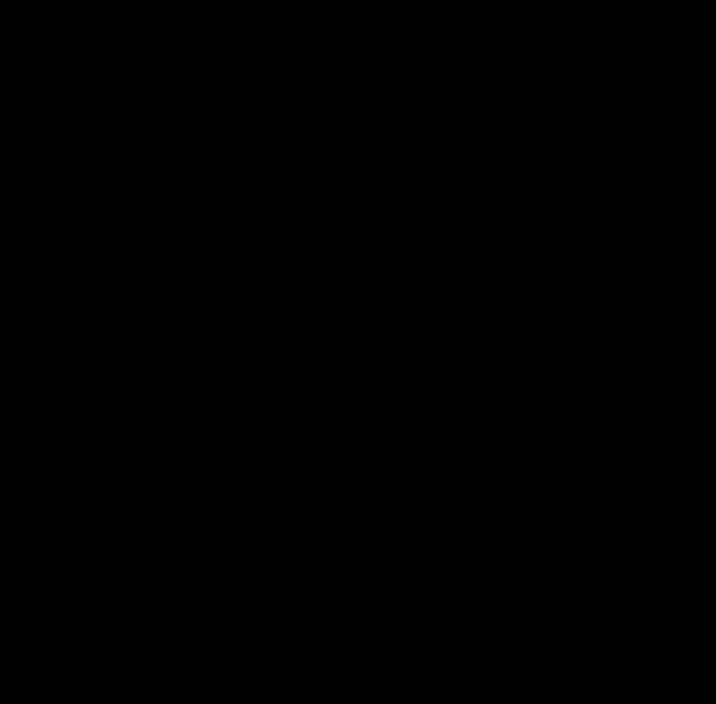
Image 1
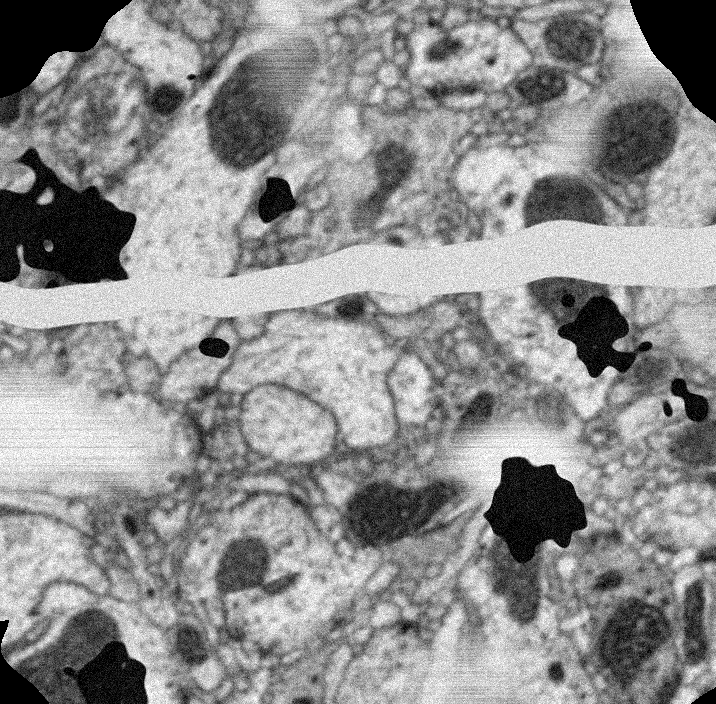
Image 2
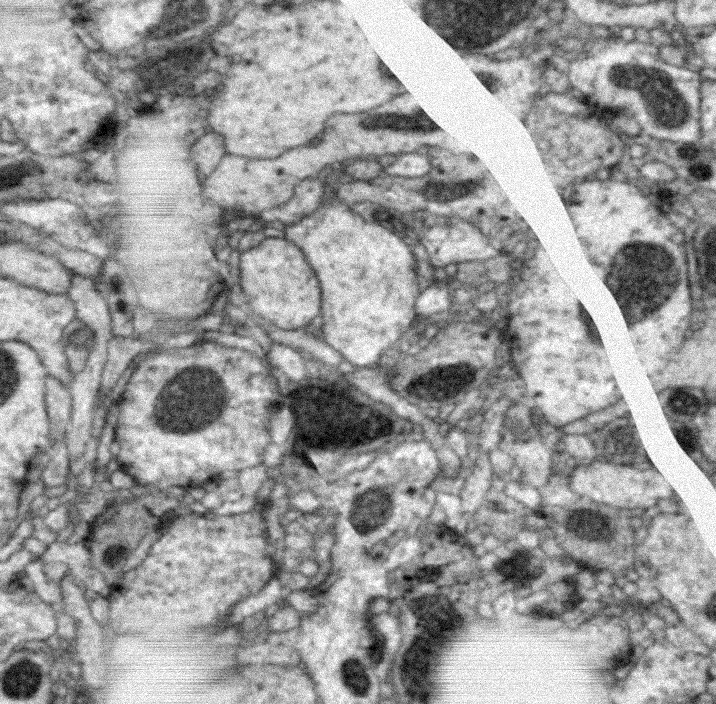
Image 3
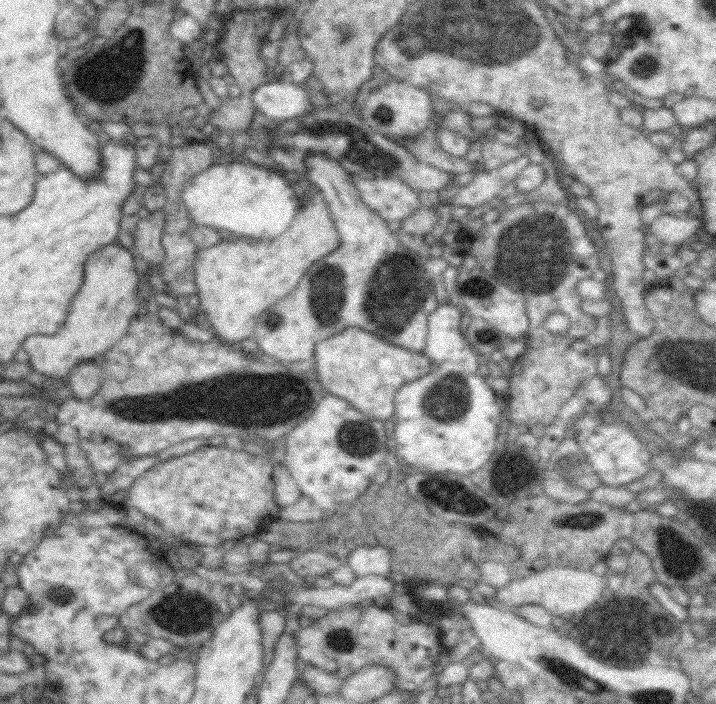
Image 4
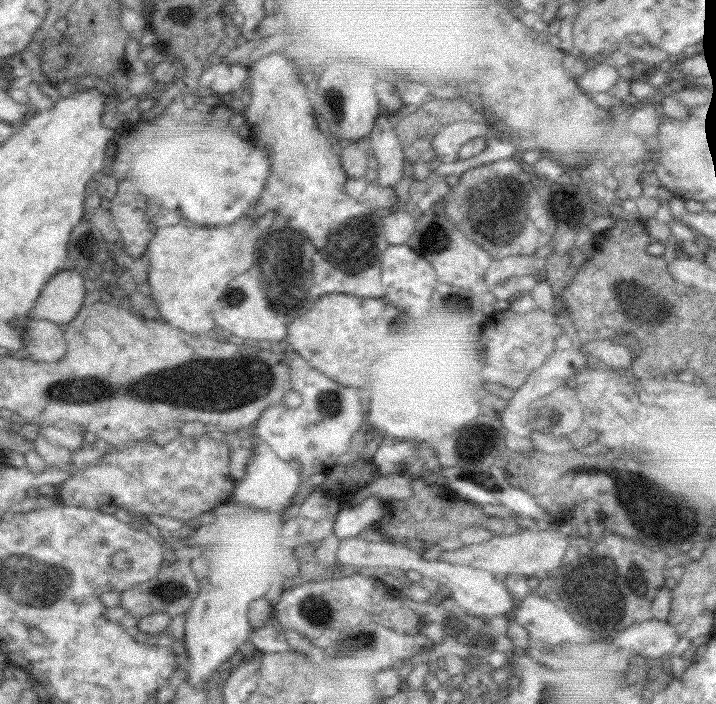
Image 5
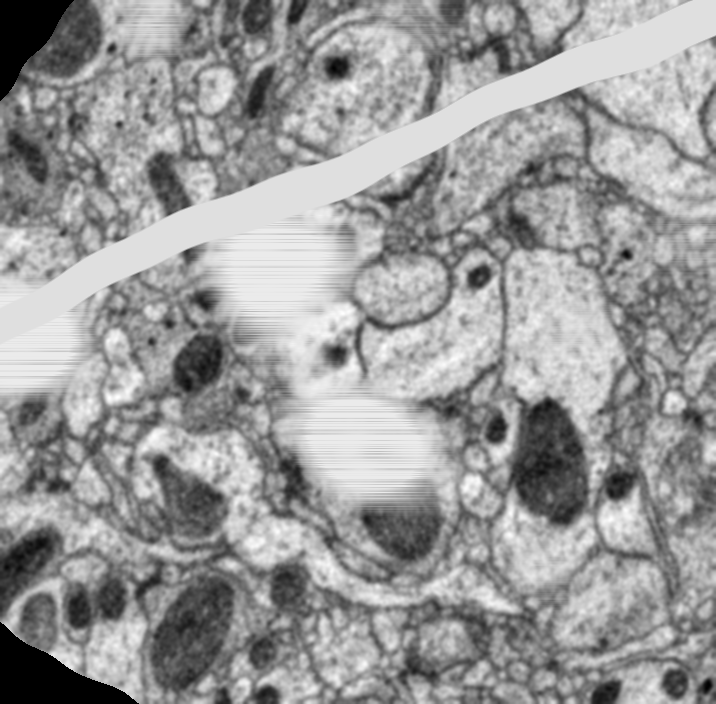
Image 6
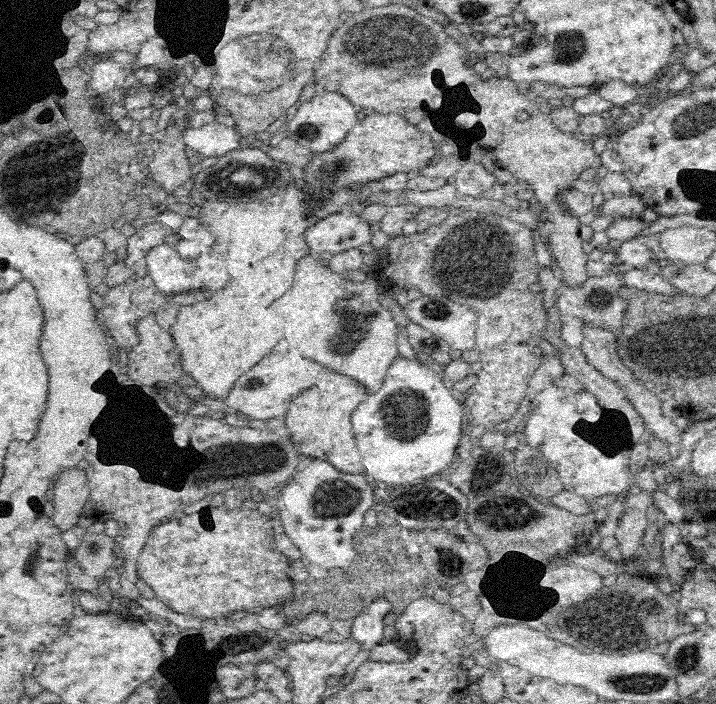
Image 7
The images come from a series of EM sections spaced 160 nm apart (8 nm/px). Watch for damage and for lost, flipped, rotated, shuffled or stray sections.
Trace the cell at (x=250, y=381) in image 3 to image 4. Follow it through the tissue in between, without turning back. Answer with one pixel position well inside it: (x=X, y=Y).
(x=215, y=493)

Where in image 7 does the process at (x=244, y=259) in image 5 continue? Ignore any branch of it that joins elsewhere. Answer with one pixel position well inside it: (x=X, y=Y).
(x=256, y=243)

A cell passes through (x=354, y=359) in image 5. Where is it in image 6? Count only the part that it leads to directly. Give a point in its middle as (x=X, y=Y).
(x=409, y=285)

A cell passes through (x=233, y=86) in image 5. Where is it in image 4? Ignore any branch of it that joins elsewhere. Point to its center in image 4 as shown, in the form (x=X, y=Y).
(x=281, y=101)

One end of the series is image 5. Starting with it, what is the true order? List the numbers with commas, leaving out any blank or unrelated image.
5, 4, 7, 6, 2, 3

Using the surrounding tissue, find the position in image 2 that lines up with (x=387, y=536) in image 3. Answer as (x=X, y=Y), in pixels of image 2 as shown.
(x=534, y=565)

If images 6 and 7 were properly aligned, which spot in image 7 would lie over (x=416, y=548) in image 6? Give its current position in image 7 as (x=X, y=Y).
(x=480, y=225)

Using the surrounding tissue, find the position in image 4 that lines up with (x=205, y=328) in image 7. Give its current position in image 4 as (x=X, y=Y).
(x=230, y=249)

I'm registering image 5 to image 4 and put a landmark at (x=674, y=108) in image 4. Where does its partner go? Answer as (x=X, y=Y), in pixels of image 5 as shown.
(x=614, y=53)

